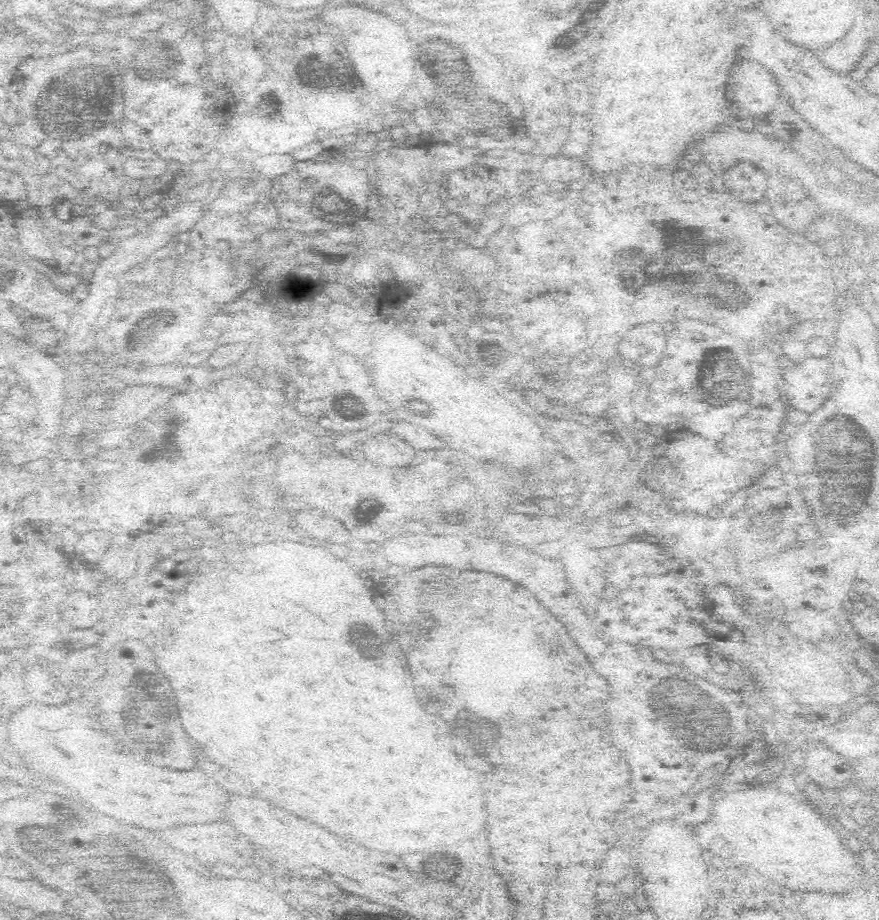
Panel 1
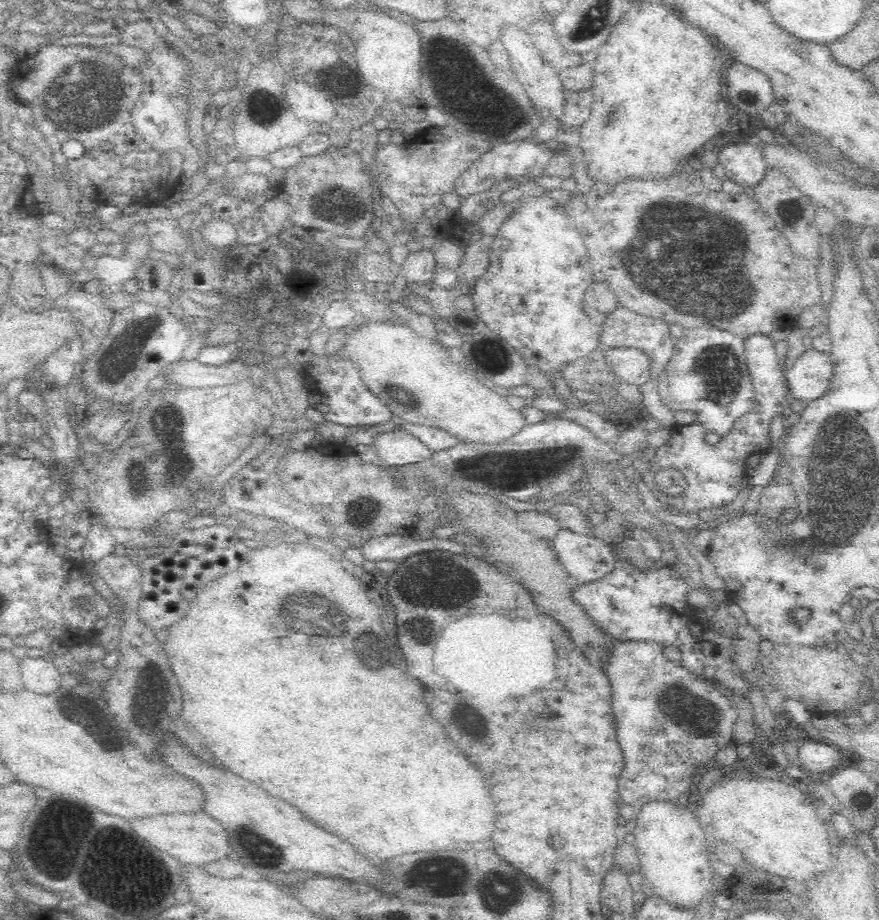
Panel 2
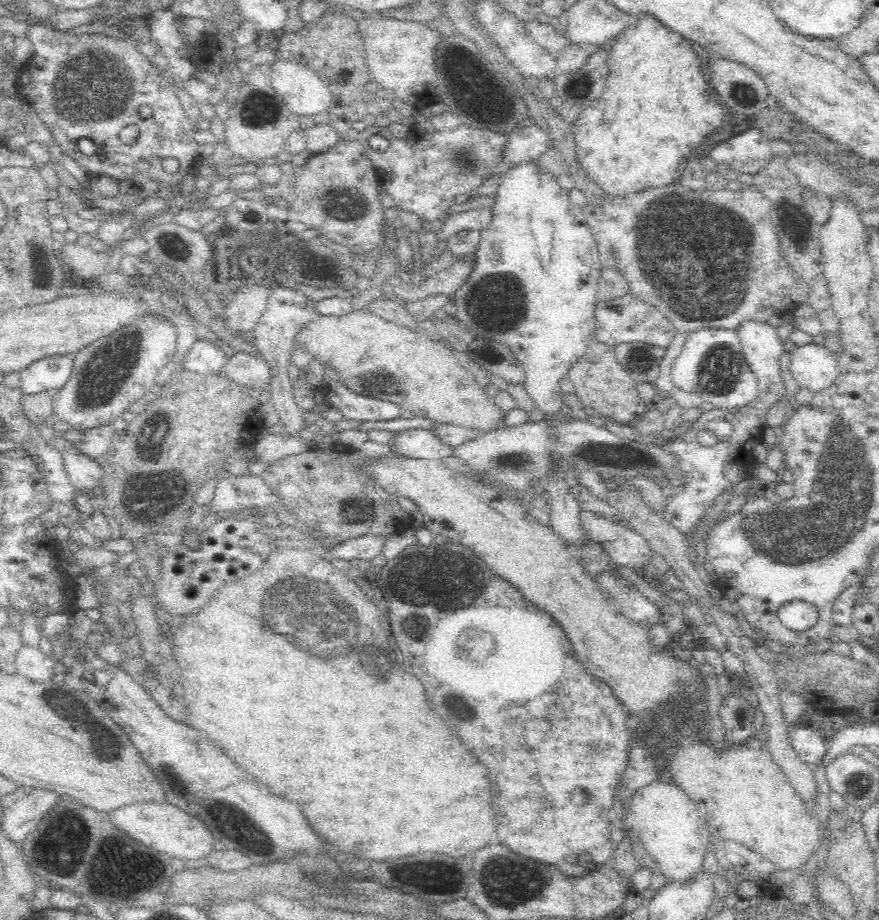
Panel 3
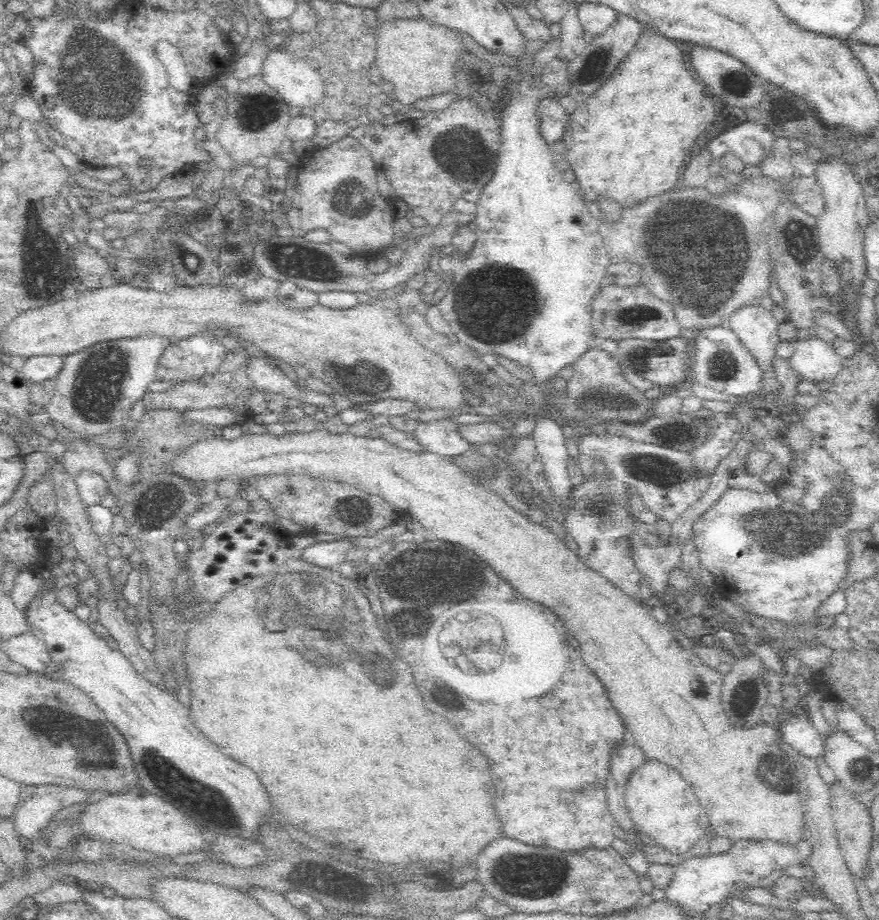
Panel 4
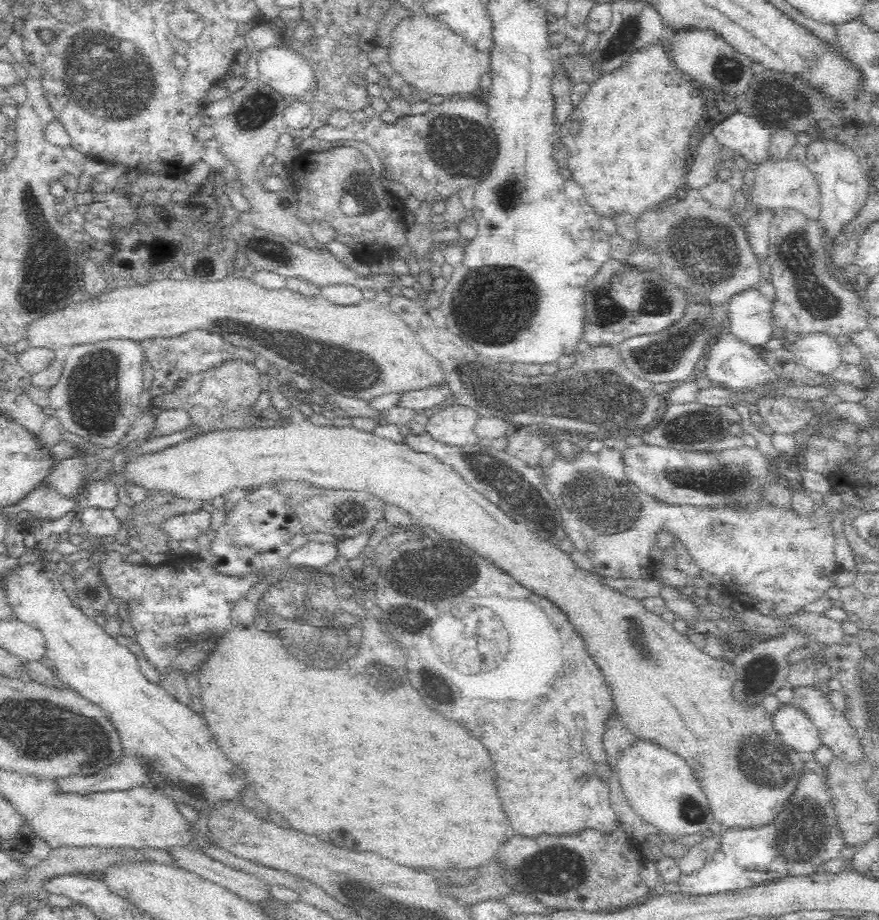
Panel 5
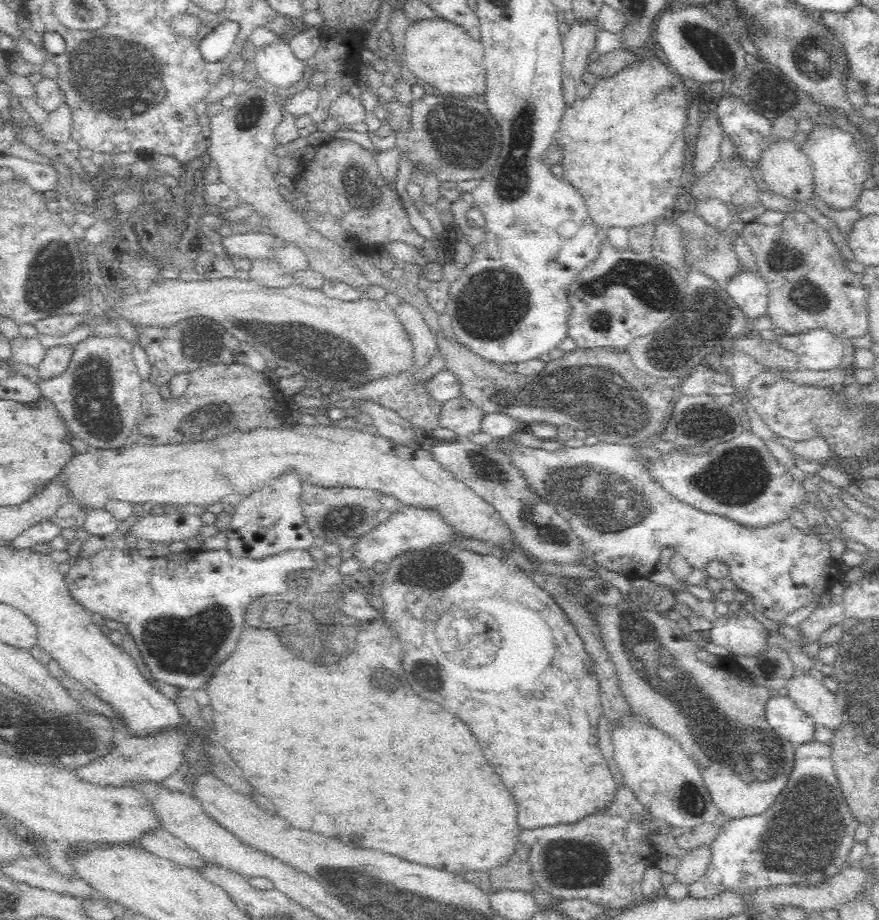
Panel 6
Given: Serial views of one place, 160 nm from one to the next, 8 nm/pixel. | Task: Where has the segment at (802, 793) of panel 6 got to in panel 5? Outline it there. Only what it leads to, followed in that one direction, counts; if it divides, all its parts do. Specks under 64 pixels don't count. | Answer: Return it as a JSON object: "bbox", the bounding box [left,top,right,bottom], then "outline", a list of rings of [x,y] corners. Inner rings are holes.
{"bbox":[676,757,844,895],"outline":[[[811,757],[805,760],[807,765],[802,766],[802,782],[792,798],[792,804],[784,808],[784,816],[780,816],[776,824],[762,830],[723,830],[718,852],[707,857],[694,872],[680,874],[676,882],[680,894],[722,895],[786,876],[810,876],[828,860],[841,857],[844,846],[829,804],[825,769]]]}

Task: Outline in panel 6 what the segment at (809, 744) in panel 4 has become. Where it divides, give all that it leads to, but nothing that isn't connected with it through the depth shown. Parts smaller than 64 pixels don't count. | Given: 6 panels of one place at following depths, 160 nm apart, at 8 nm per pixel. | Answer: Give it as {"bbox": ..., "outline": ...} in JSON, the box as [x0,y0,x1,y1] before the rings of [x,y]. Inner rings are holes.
{"bbox":[766,692,815,746],"outline":[[[784,692],[777,698],[771,697],[768,700],[766,715],[770,727],[772,727],[772,729],[776,732],[776,735],[782,741],[792,743],[794,746],[804,745],[815,741],[815,723],[803,712],[802,709],[796,707],[796,704],[787,697]]]}

